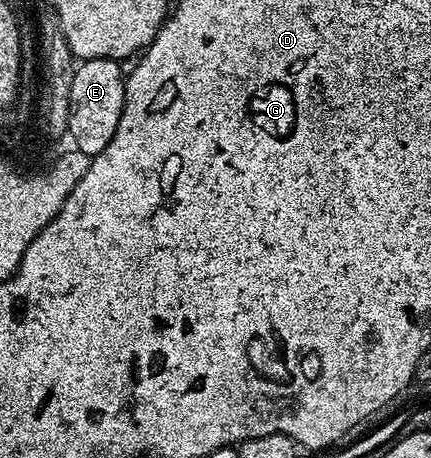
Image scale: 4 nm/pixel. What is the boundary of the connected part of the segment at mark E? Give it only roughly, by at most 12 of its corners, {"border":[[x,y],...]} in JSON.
{"border":[[82,60],[71,78],[67,136],[90,158],[119,130],[126,73]]}

